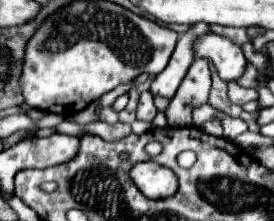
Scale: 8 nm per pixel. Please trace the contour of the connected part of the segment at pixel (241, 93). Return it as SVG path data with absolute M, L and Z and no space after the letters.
M232 82L232 84L228 84L228 98L230 98L232 104L242 106L242 104L246 104L250 100L256 100L258 92L252 90L252 88L242 88L242 86L238 86L238 84Z

